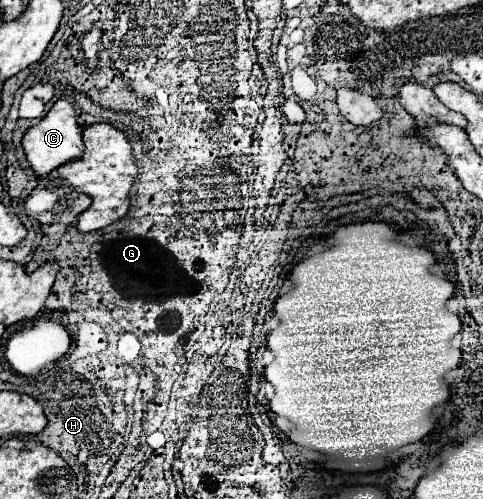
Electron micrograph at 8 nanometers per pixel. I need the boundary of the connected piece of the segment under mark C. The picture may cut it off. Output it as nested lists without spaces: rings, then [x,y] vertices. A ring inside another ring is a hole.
[[[59,99],[51,107],[51,111],[23,135],[23,149],[25,149],[27,161],[33,167],[33,171],[43,177],[43,175],[49,175],[53,169],[57,169],[69,161],[81,159],[83,151],[85,151],[81,133],[83,133],[83,129],[75,119],[73,105],[65,99]]]

